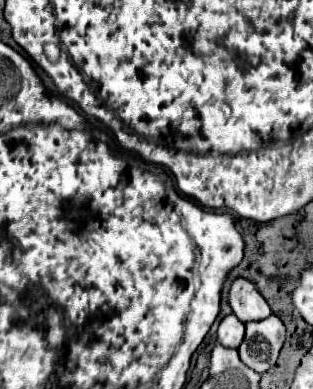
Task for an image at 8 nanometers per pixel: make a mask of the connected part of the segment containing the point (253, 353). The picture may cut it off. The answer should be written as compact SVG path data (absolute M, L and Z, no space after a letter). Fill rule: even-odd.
M276 315L246 323L246 335L238 347L240 359L254 371L264 373L274 363L286 339L286 329Z

